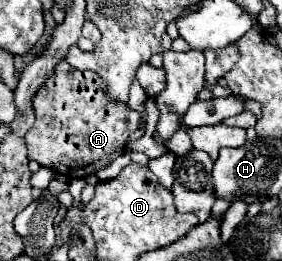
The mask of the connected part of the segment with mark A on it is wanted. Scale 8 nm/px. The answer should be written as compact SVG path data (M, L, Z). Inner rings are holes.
M61 61L55 67L55 73L43 83L41 91L37 91L33 103L37 119L25 135L29 159L35 159L39 165L49 167L65 177L87 177L107 167L115 157L123 155L127 137L139 127L137 111L121 103L111 103L107 95L103 95L103 81L93 71L79 71L71 67L67 61Z

